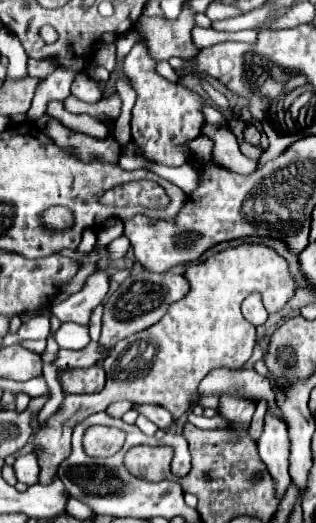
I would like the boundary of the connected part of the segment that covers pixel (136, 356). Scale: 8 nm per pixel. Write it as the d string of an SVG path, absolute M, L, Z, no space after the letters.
M264 246L226 248L202 264L190 264L190 268L186 270L184 276L190 282L190 292L182 300L174 302L168 308L168 314L156 326L126 336L110 350L110 354L104 360L104 370L108 370L108 382L106 382L104 390L98 394L64 396L64 402L60 404L60 408L44 424L38 424L38 430L34 434L34 450L32 450L40 464L38 484L50 484L52 476L56 476L58 464L66 456L70 456L70 452L72 452L70 438L72 438L74 426L80 424L84 418L88 418L100 410L106 410L106 406L112 402L118 402L118 400L156 402L156 404L162 404L174 418L184 416L190 410L190 406L200 398L196 388L210 370L216 370L216 368L236 370L236 368L242 368L246 364L246 360L252 356L252 350L256 346L256 328L248 320L244 320L244 316L240 312L242 300L246 296L250 296L252 292L260 292L267 312L275 313L281 310L294 294L294 284L288 274L286 260L280 258L274 250L264 248Z

